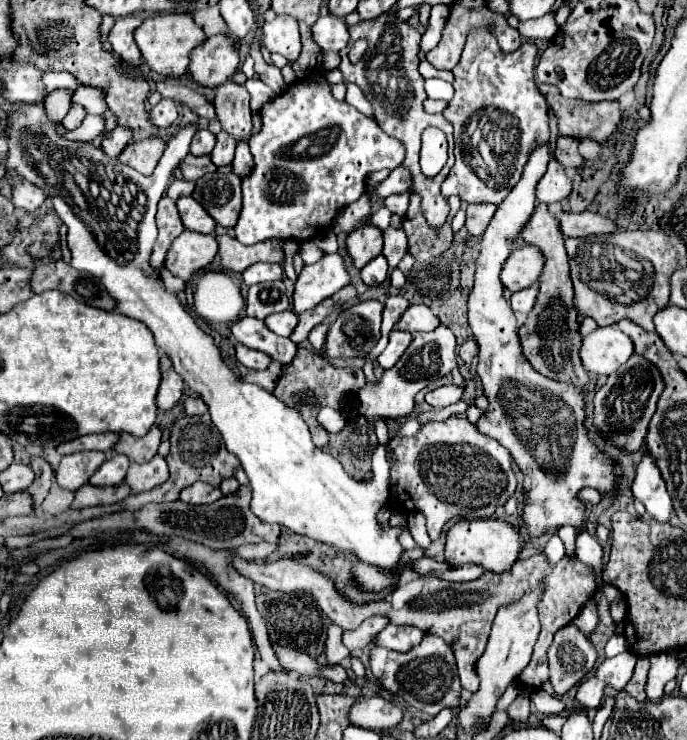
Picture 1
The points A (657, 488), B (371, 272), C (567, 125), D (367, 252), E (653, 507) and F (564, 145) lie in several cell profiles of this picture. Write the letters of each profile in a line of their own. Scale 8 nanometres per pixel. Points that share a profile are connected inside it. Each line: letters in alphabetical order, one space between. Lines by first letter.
A E
B
C
D
F

